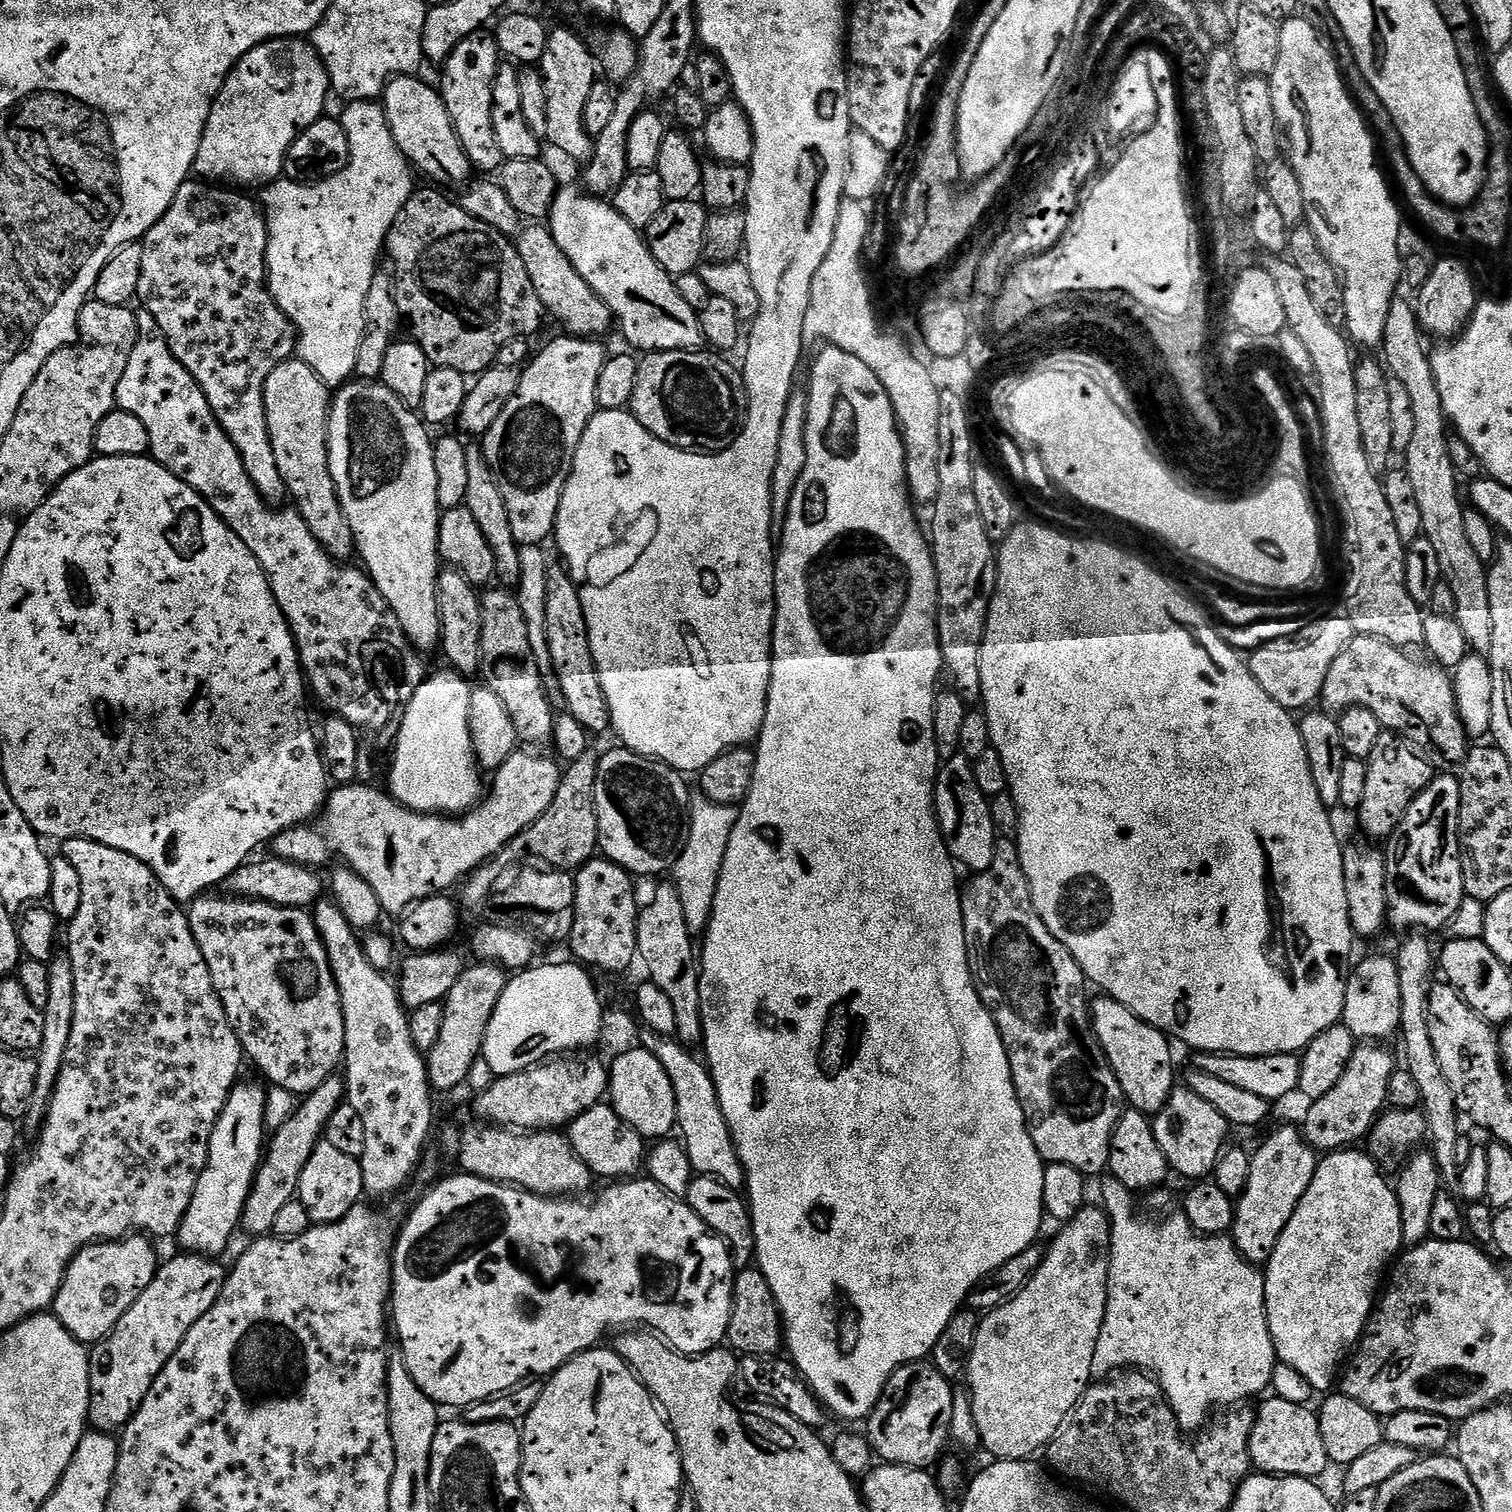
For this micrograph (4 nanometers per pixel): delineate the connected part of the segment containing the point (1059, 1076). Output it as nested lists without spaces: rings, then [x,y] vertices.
[[[997,839],[994,862],[971,879],[969,884],[963,885],[960,901],[972,981],[981,1002],[994,1009],[1030,1138],[1040,1157],[1049,1165],[1072,1167],[1088,1178],[1095,1172],[1103,1173],[1108,1166],[1112,1132],[1120,1115],[1126,1111],[1126,1101],[1122,1086],[1092,1031],[1090,1008],[1086,1000],[1084,1004],[1084,996],[1080,993],[1078,962],[1074,962],[1070,950],[1050,934],[1046,922],[1042,922],[1032,907],[1030,886],[1022,870],[1015,839]]]

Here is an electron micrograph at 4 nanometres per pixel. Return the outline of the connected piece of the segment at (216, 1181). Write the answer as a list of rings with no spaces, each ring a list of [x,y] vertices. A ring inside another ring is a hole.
[[[237,1083],[210,1138],[208,1165],[199,1178],[191,1206],[180,1224],[178,1241],[185,1253],[205,1258],[220,1258],[232,1235],[240,1228],[246,1198],[260,1170],[266,1152],[266,1092],[256,1084]]]

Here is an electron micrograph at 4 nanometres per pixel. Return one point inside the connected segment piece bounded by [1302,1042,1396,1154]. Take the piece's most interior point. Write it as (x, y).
(1346, 1113)

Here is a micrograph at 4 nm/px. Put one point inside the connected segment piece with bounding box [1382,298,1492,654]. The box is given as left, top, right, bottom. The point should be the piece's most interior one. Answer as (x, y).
(1430, 469)

